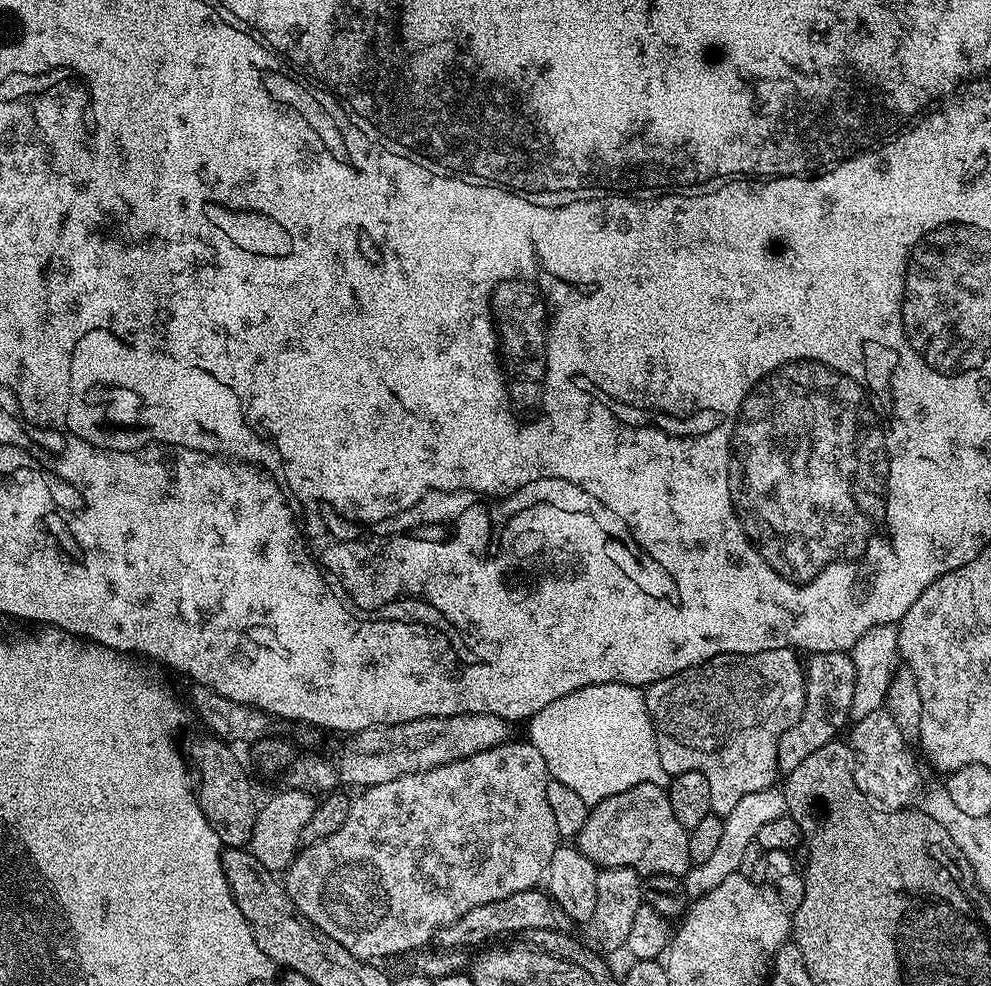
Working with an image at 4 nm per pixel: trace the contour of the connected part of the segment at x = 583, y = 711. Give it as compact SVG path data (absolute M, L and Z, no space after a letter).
M595 684L586 686L582 690L574 690L574 694L566 694L566 698L558 698L558 702L550 702L546 710L534 714L531 720L527 721L527 739L542 754L542 762L546 762L546 770L551 779L562 782L562 786L570 786L570 790L585 798L603 798L622 794L622 790L630 790L639 784L663 785L666 780L666 773L662 770L662 758L658 758L658 746L656 745L656 731L652 725L652 719L648 713L648 707L644 701L644 692L641 689L633 688L630 684Z

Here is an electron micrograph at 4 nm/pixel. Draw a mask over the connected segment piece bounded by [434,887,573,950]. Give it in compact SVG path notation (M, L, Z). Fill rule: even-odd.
M539 887L530 890L518 890L518 894L510 894L510 898L498 898L498 902L486 902L483 906L474 906L467 914L462 914L452 924L439 928L434 937L441 948L472 949L474 944L484 944L495 936L512 936L515 932L527 934L530 930L569 931L573 927L572 920L563 910L556 907L547 891Z

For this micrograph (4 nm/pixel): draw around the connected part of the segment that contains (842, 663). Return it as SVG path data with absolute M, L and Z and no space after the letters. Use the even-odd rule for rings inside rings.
M813 652L807 657L804 664L804 709L800 720L793 728L788 728L786 734L778 742L777 769L784 774L792 774L796 767L803 765L810 758L814 750L824 748L837 739L840 731L847 729L852 715L854 702L854 662L848 652Z

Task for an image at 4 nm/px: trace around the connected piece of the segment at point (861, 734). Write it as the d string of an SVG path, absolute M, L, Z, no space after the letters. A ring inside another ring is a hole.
M881 710L874 714L866 714L866 718L855 721L851 725L852 748L850 744L850 763L852 777L862 790L862 794L877 805L889 810L903 810L913 803L912 799L919 797L920 764L912 753L909 737L905 736L898 722L888 713Z

